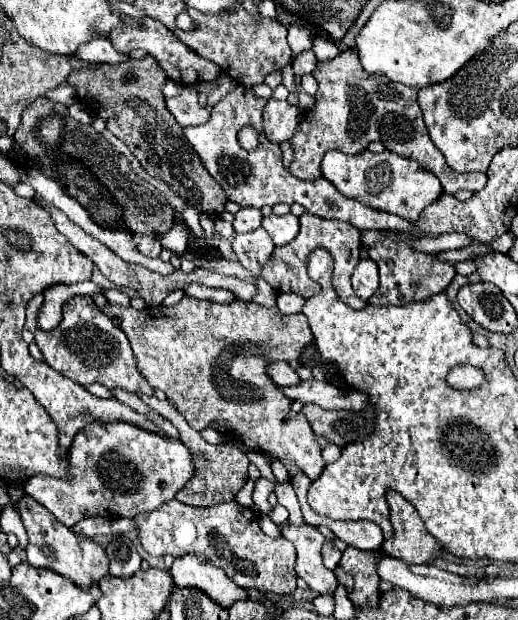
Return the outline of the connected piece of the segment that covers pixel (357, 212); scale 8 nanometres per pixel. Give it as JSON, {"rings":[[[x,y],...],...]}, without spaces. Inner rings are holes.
{"rings":[[[238,84],[212,108],[210,122],[206,122],[202,126],[184,128],[186,140],[192,144],[192,148],[200,156],[206,170],[218,180],[218,184],[222,184],[222,188],[226,190],[226,194],[232,202],[238,202],[240,206],[254,206],[254,208],[262,208],[266,204],[274,206],[278,202],[284,202],[284,204],[298,202],[306,208],[306,212],[312,212],[314,216],[342,220],[342,222],[352,224],[358,230],[406,232],[406,228],[410,228],[410,222],[404,218],[366,208],[364,204],[342,196],[334,188],[334,184],[326,182],[324,178],[314,180],[314,182],[304,182],[304,180],[290,176],[290,172],[282,166],[280,146],[266,140],[266,136],[262,136],[262,108],[264,106],[266,106],[264,98],[258,98],[252,92],[252,88]],[[244,126],[252,126],[260,134],[260,144],[252,152],[246,152],[240,146],[236,146],[236,132]]]}

